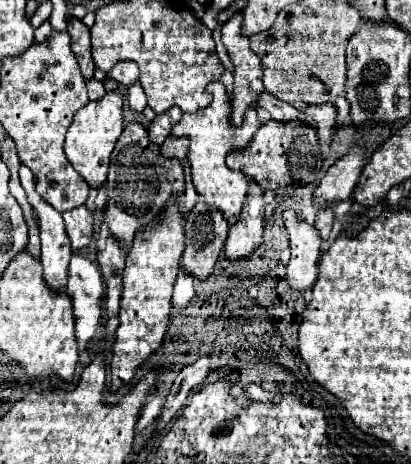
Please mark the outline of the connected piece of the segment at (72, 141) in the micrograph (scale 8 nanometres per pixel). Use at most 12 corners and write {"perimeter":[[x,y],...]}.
{"perimeter":[[123,95],[75,113],[65,155],[91,187],[107,179],[123,131]]}

